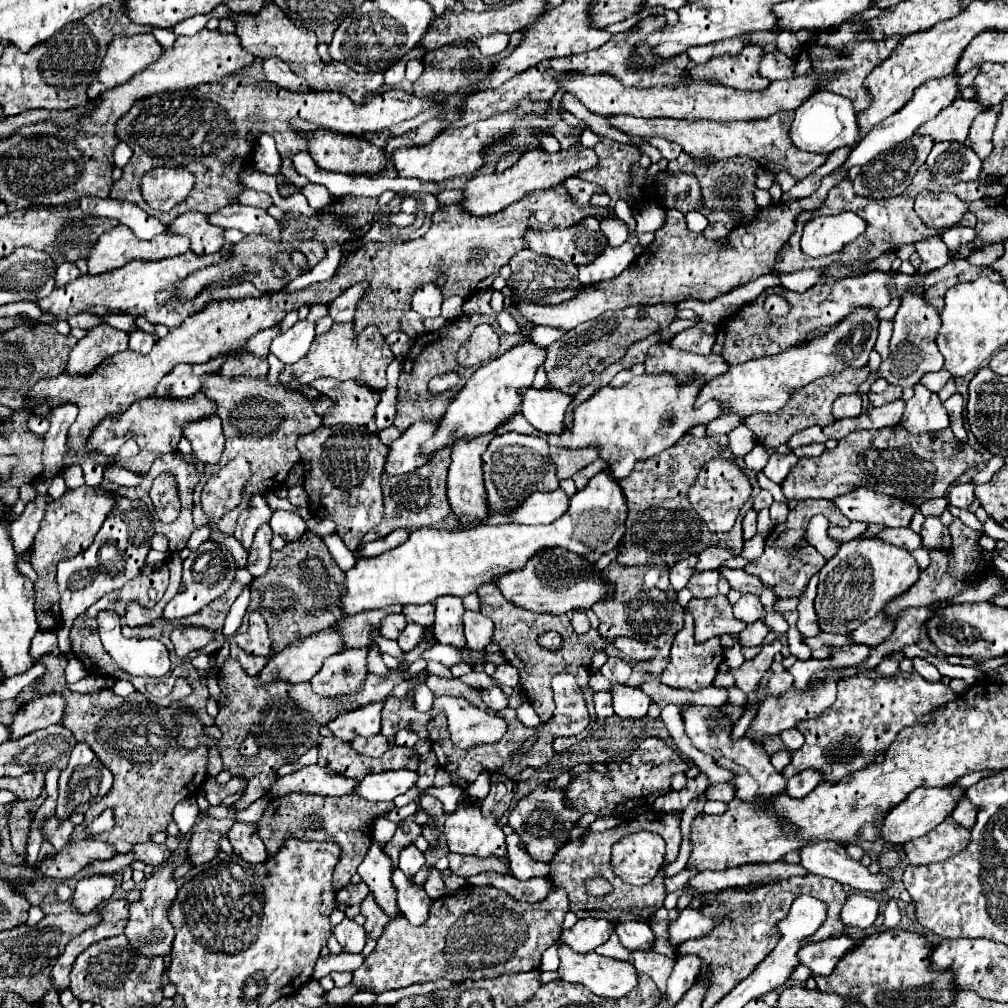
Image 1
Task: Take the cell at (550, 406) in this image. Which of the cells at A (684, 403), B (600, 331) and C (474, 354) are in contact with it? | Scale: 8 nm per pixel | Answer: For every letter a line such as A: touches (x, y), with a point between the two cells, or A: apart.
A: touches (555, 433)
B: touches (562, 391)
C: apart

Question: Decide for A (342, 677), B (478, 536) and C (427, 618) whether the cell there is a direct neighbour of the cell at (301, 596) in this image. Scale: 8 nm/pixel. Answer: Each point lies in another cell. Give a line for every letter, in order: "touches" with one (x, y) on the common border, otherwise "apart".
A: apart
B: touches (339, 596)
C: apart

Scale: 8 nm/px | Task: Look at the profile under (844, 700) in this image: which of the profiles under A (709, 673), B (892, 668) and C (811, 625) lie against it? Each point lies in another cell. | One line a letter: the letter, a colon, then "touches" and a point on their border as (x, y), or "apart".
A: apart
B: touches (886, 674)
C: apart

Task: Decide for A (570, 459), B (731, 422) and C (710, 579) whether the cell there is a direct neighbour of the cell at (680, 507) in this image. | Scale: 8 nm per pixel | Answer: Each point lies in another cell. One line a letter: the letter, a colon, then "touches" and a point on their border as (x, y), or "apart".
A: apart
B: touches (716, 434)
C: apart

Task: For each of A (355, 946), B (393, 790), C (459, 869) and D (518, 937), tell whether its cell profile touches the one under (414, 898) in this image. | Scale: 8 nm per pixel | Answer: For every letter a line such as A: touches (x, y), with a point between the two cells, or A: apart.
A: apart
B: apart
C: apart
D: touches (418, 925)

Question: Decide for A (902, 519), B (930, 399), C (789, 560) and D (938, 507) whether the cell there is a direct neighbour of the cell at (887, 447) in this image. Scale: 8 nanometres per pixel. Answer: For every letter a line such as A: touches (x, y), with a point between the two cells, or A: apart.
A: touches (879, 493)
B: touches (923, 432)
C: touches (815, 499)
D: touches (931, 498)

